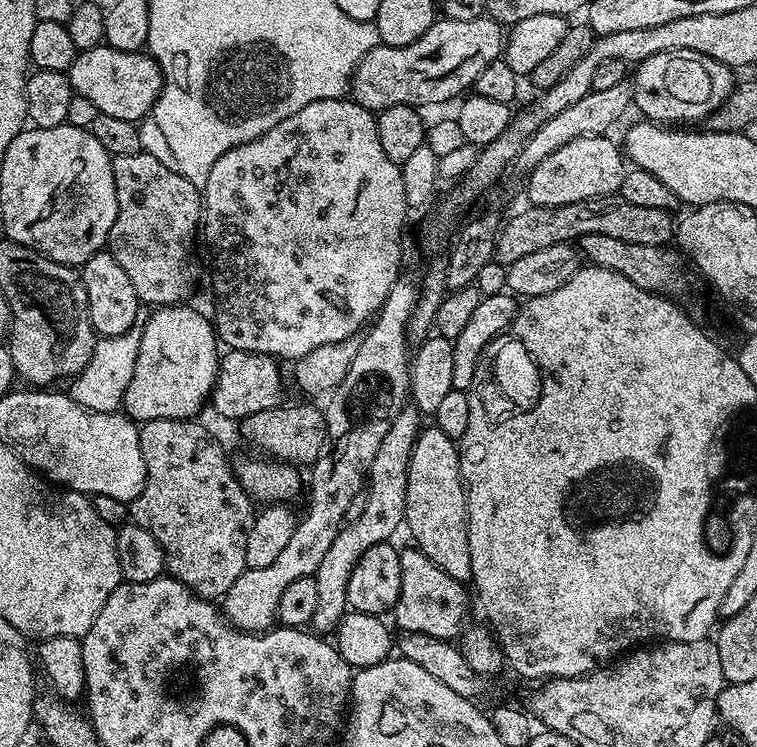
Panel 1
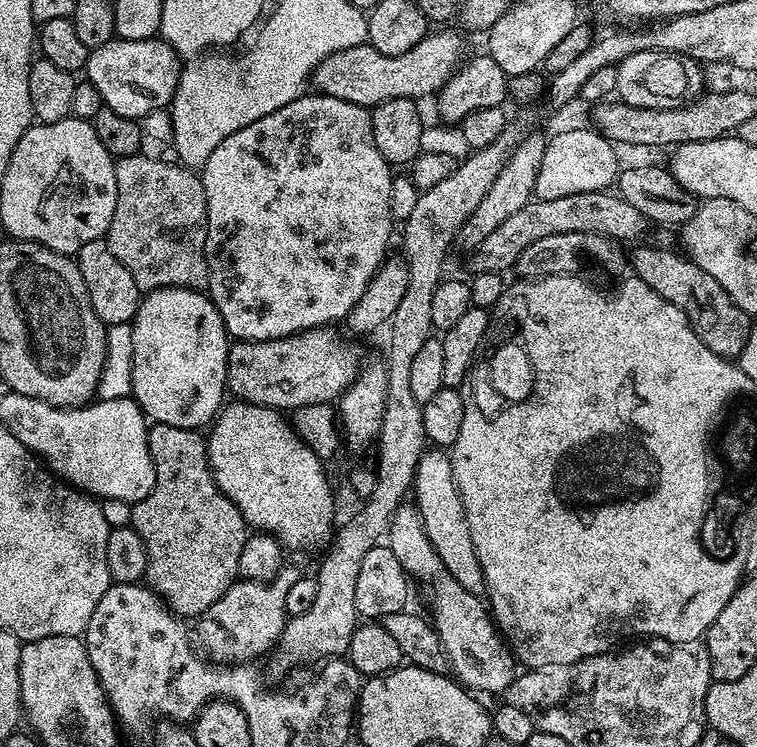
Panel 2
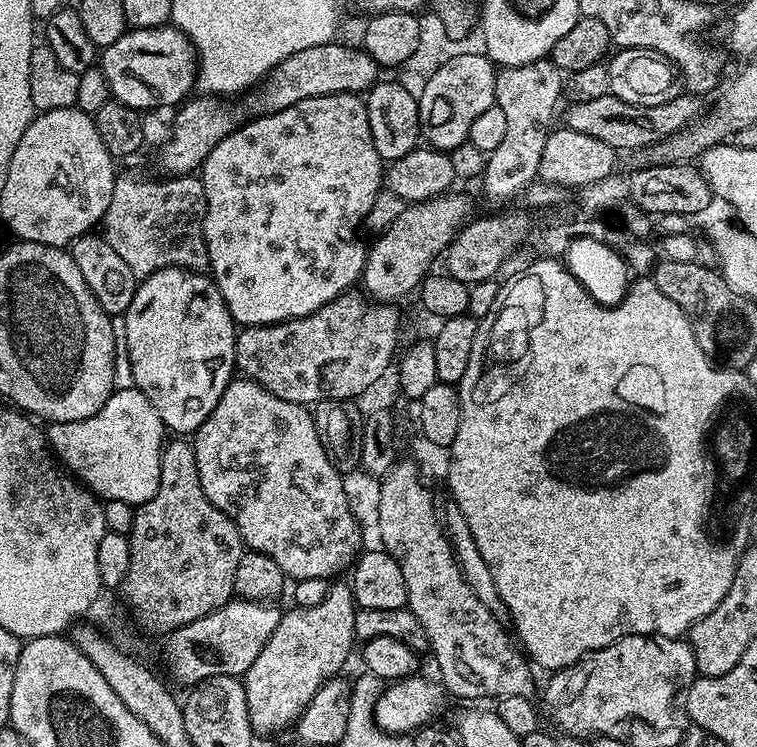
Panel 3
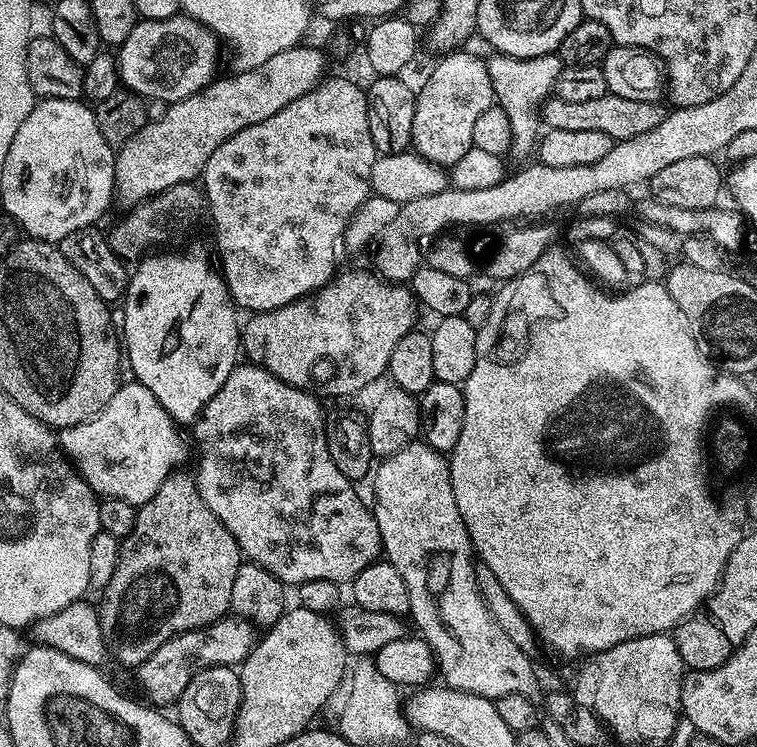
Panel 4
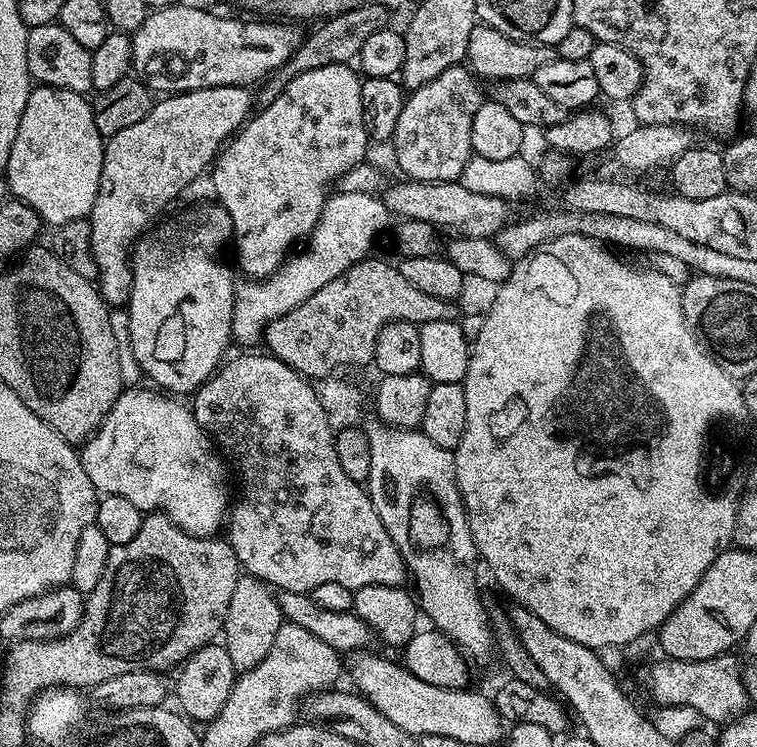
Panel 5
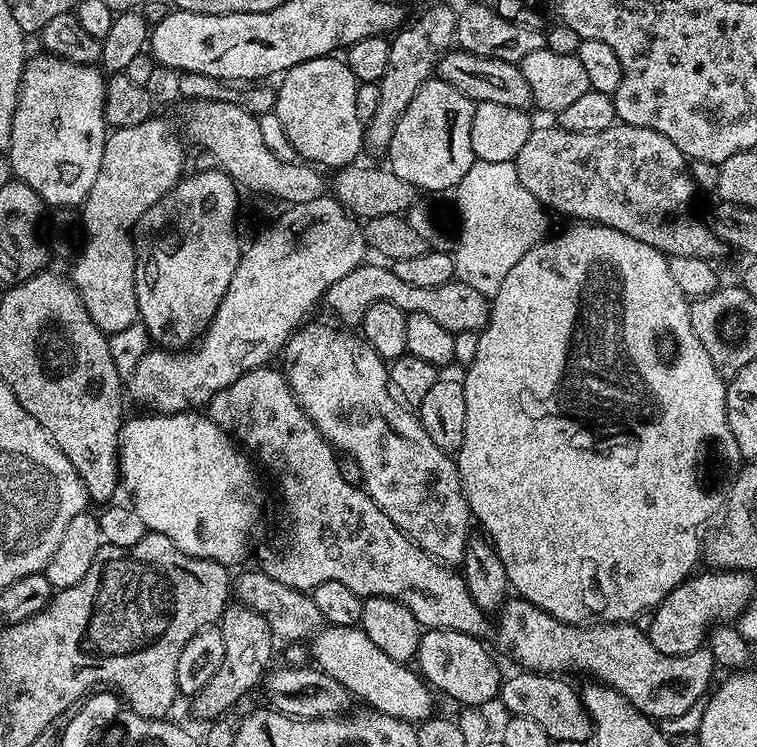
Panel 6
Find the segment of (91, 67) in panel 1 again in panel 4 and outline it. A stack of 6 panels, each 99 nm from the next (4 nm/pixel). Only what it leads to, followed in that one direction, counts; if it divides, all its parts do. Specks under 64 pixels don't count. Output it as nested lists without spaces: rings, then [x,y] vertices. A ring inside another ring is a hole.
[[[177,14],[165,20],[137,19],[134,30],[130,30],[130,38],[118,48],[123,87],[149,101],[185,100],[190,94],[201,92],[217,75],[216,43],[216,33],[193,16]]]

